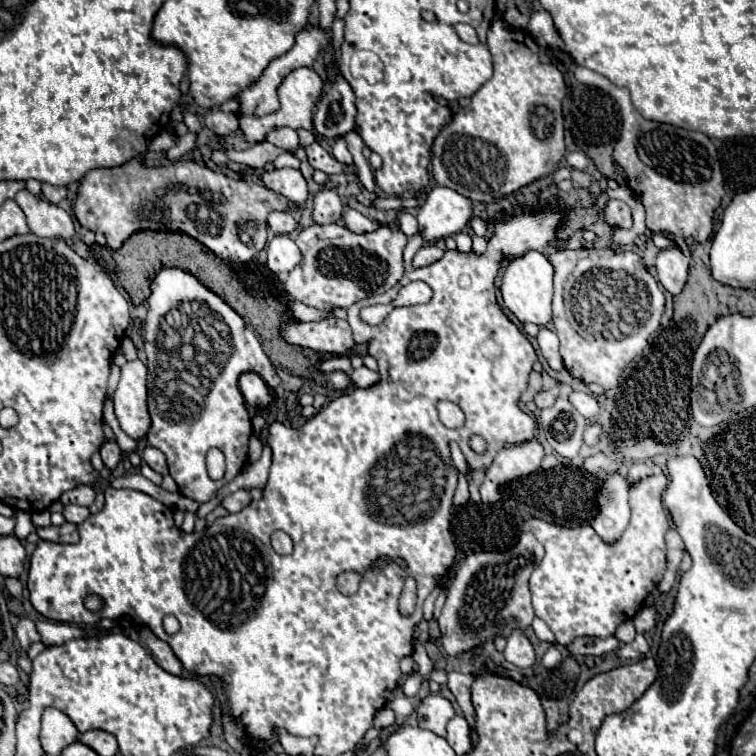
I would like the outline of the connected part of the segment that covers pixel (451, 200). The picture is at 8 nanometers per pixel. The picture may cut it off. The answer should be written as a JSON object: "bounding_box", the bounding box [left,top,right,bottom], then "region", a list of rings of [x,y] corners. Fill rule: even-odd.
{"bounding_box":[419,185,471,243],"region":[[[435,185],[419,207],[419,235],[427,243],[459,233],[471,219],[471,201],[453,189]]]}

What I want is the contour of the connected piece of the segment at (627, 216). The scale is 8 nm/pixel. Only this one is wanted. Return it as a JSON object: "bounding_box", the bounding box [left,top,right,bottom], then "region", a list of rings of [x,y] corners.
{"bounding_box":[605,199,633,229],"region":[[[611,199],[605,207],[605,223],[609,225],[617,225],[623,229],[629,229],[633,225],[633,217],[631,217],[631,207],[623,201]]]}

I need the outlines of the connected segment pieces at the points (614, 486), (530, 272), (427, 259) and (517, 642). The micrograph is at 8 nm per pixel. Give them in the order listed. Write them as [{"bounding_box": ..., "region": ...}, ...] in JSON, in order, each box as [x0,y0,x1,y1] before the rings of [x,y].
[{"bounding_box":[591,475,629,543],"region":[[[609,475],[597,491],[597,517],[593,517],[591,527],[607,543],[617,541],[629,523],[627,493],[629,481],[621,475]]]},{"bounding_box":[501,251,553,327],"region":[[[527,251],[523,257],[509,261],[505,271],[501,273],[501,295],[505,307],[525,325],[535,323],[545,327],[551,321],[551,299],[553,299],[553,267],[543,253]]]},{"bounding_box":[413,247,443,267],"region":[[[421,247],[413,257],[413,267],[427,267],[443,257],[443,249],[439,247]]]},{"bounding_box":[503,629,535,669],"region":[[[513,629],[513,633],[507,637],[507,647],[503,651],[505,659],[521,669],[535,665],[535,647],[531,639],[521,629]]]}]

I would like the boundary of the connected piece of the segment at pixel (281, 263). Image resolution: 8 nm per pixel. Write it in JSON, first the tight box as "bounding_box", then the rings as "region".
{"bounding_box":[267,235,301,275],"region":[[[275,235],[267,245],[267,267],[275,275],[289,273],[301,261],[301,251],[287,235]]]}

